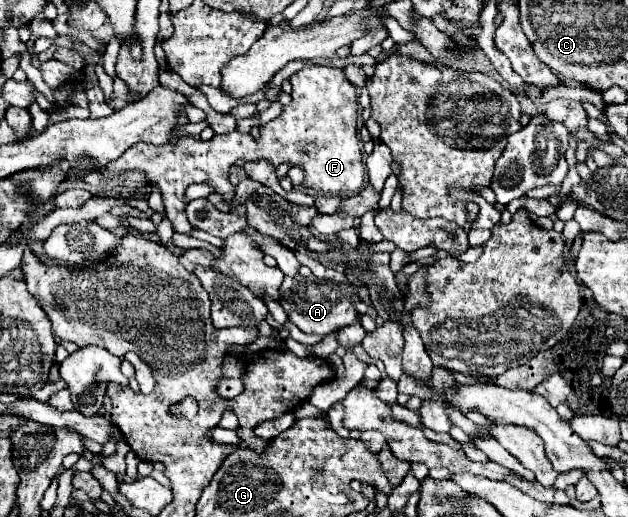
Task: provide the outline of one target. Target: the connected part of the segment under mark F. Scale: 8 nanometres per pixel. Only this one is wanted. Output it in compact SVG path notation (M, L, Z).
M305 67L303 71L295 73L291 77L291 103L281 109L281 115L267 125L261 127L259 139L255 139L251 133L241 133L241 131L231 131L227 135L215 135L211 141L195 141L191 137L179 137L177 141L171 141L163 147L155 147L149 143L137 143L129 151L125 151L115 163L111 161L107 167L95 169L101 177L115 177L121 175L123 171L133 171L139 169L147 175L149 183L155 183L161 189L163 201L165 201L165 211L169 221L173 223L177 233L187 235L191 231L191 225L185 217L185 189L191 183L209 183L217 189L219 195L223 195L227 201L233 197L235 187L229 183L229 167L237 163L239 159L243 161L267 161L273 167L279 167L281 163L289 163L293 167L301 167L305 171L305 181L303 187L321 191L325 195L353 195L363 187L363 159L361 159L361 147L359 147L359 137L357 137L357 123L359 123L359 105L357 105L357 89L345 79L343 69L331 69L331 67Z

